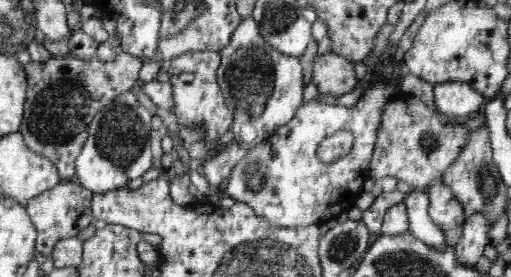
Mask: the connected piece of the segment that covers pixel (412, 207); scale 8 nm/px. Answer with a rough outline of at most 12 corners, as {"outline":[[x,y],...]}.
{"outline":[[413,188],[403,200],[409,230],[433,251],[447,239],[429,217],[429,188]]}

